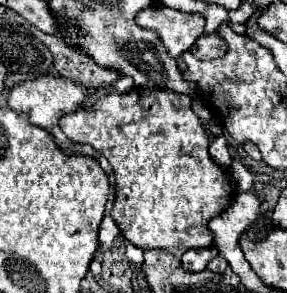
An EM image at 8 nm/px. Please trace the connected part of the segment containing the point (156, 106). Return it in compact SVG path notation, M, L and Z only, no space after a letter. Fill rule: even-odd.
M135 88L125 94L113 92L97 100L91 108L65 114L59 120L59 128L71 142L91 144L113 166L117 188L111 216L131 244L143 250L167 250L177 258L181 258L189 248L213 246L213 234L207 224L211 218L231 206L235 182L231 172L225 172L225 168L217 166L209 156L209 134L205 132L197 114L191 110L189 96L149 88Z

